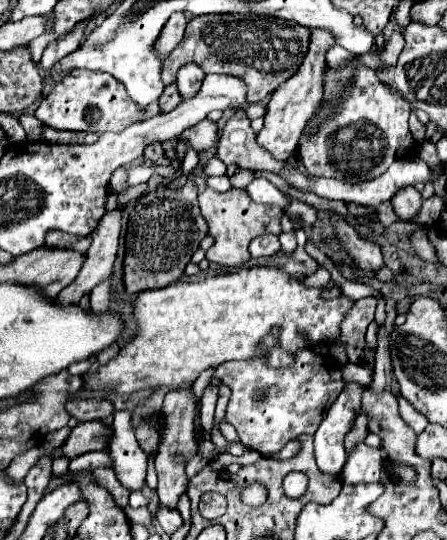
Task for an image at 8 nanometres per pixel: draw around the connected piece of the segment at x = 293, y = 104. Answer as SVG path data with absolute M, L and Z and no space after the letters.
M313 30L311 32L311 44L309 44L309 52L303 60L303 64L299 66L299 70L293 74L293 78L289 78L287 82L283 82L283 86L279 86L275 90L275 94L271 96L269 104L267 104L267 112L265 112L265 124L261 128L261 132L257 134L257 142L273 154L275 160L287 160L293 150L297 148L297 140L307 124L307 120L315 114L315 110L321 106L323 94L325 94L325 86L323 86L323 72L327 72L327 60L325 60L325 52L335 44L335 36L329 30Z

